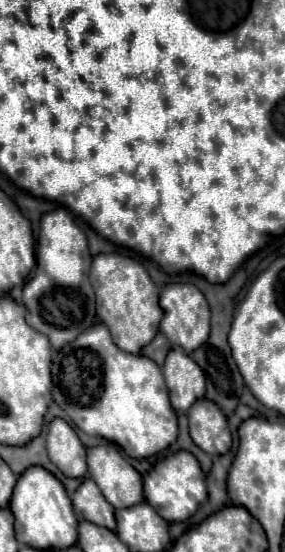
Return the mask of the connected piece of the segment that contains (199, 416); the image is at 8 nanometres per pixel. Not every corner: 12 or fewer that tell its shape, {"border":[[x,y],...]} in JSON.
{"border":[[209,399],[189,411],[189,433],[205,453],[227,453],[231,431]]}

